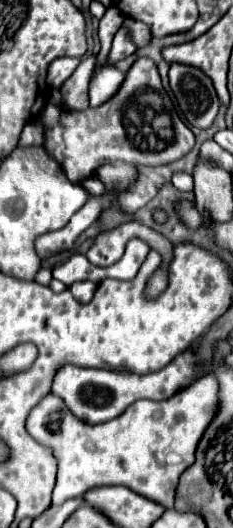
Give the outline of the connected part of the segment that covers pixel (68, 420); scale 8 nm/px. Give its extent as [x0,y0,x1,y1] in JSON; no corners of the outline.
[27,375,217,509]

